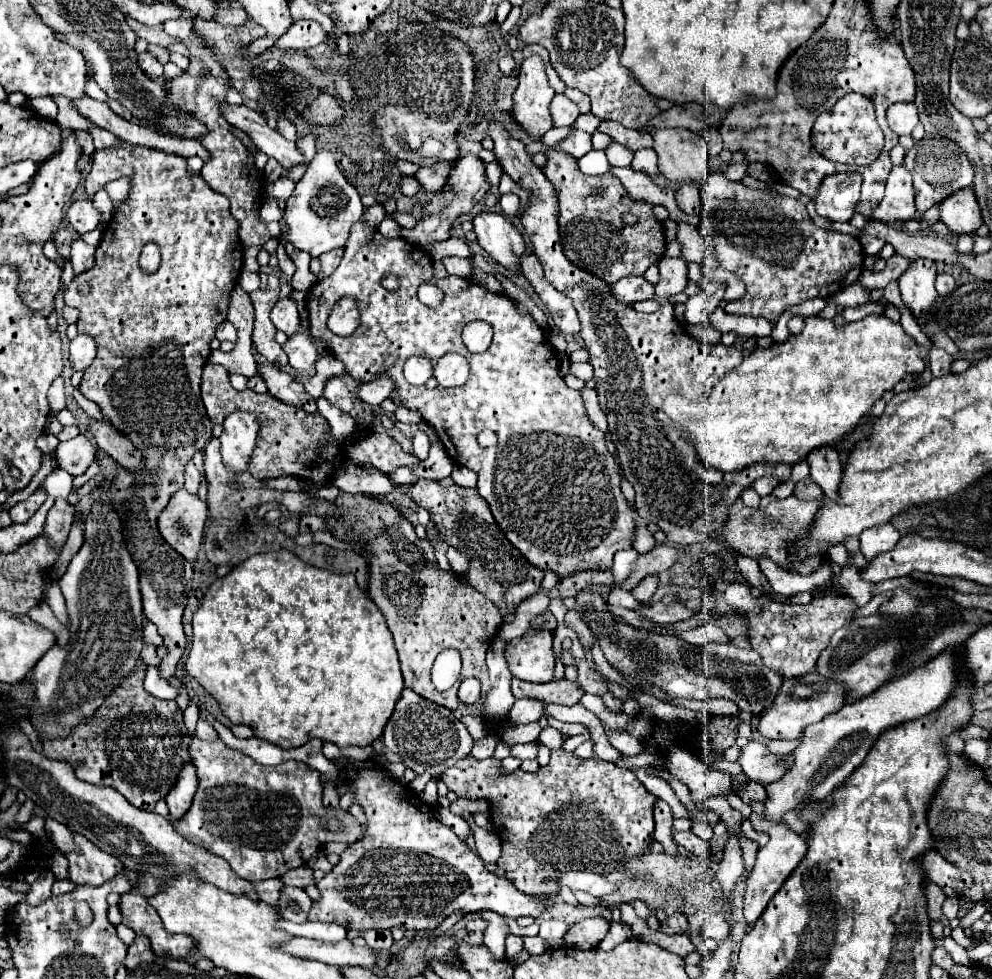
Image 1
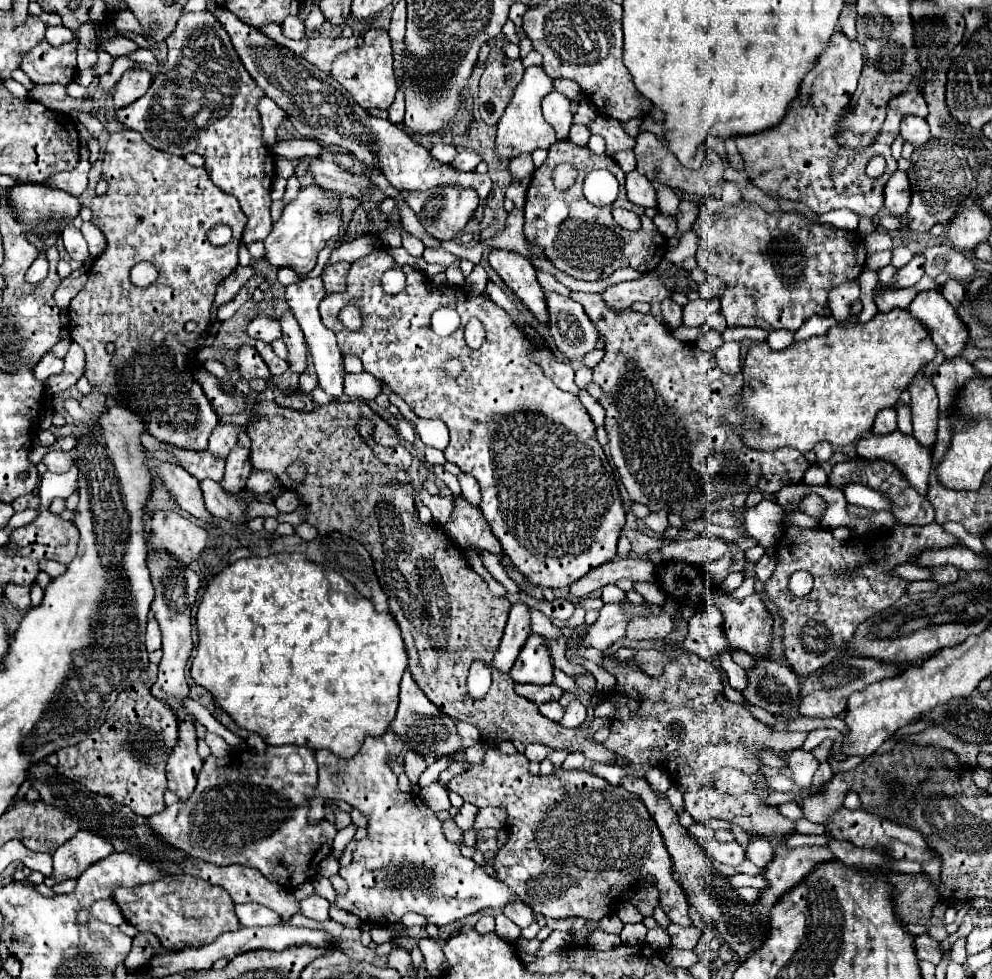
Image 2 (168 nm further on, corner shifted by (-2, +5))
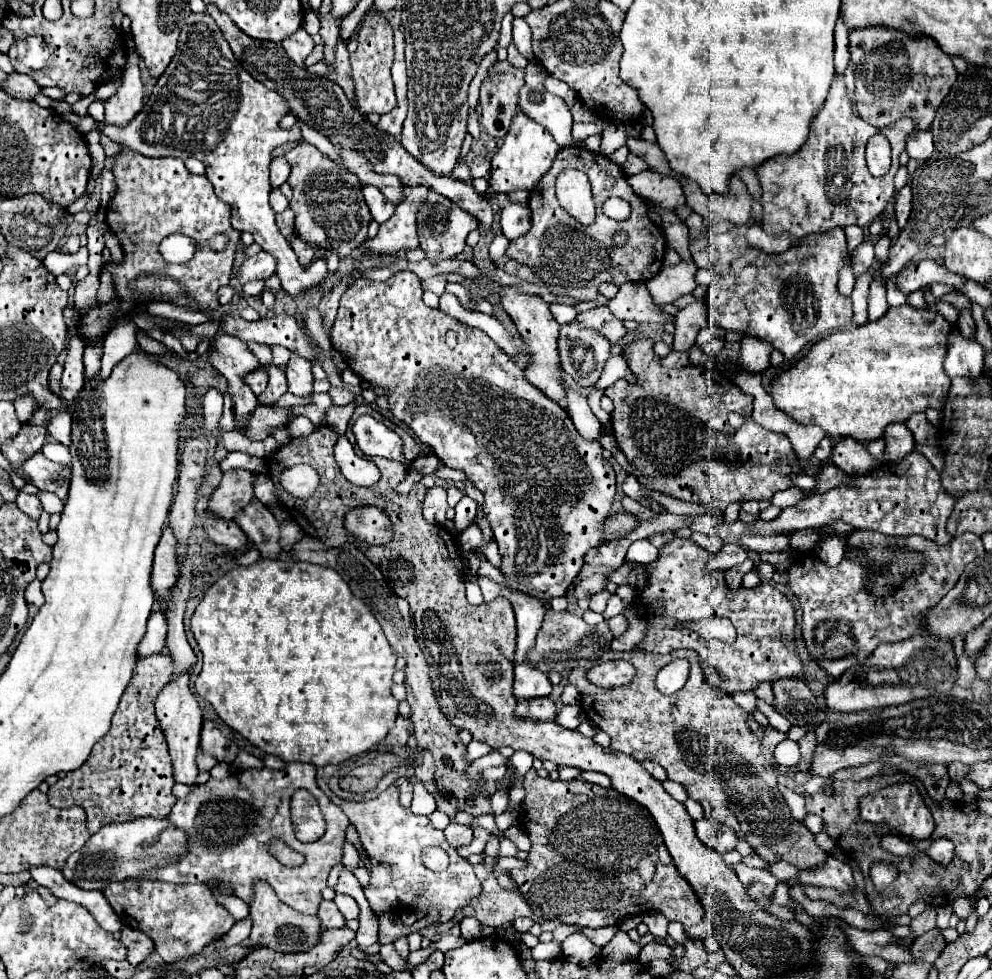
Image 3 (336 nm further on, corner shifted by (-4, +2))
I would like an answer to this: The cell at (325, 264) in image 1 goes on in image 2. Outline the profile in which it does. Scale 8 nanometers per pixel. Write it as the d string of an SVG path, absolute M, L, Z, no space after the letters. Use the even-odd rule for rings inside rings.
M335 263L323 271L325 293L341 293L345 291L345 273L349 271L349 263Z

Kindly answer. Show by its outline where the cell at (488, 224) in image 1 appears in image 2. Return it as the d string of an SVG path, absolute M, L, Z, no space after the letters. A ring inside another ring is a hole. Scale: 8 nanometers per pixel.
M495 249L489 255L489 265L517 295L517 299L533 313L533 317L545 325L549 321L545 293L537 281L537 271L533 269L531 261L519 253Z

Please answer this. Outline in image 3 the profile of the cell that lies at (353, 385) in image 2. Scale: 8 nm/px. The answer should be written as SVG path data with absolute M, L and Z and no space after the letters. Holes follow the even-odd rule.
M341 386L341 388L331 388L329 394L331 394L331 398L333 398L333 404L337 404L337 406L351 404L351 402L355 402L355 398L357 398L355 392L347 390L345 386Z

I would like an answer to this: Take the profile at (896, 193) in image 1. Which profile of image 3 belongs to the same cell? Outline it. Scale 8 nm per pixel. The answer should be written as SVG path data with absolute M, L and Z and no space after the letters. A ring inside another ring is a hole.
M903 186L901 190L897 190L897 196L895 196L895 220L899 224L899 228L903 228L909 220L909 214L911 214L911 206L913 206L913 196L911 196L911 188L909 186Z

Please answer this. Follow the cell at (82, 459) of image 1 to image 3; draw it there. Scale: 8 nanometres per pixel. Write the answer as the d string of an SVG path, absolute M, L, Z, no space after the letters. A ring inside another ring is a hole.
M41 452L31 456L23 464L23 474L31 484L35 484L39 490L49 490L57 494L61 500L69 494L69 482L71 482L71 468L65 464L51 462Z

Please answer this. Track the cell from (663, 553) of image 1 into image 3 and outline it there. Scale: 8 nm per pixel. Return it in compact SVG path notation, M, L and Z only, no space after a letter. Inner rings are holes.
M593 574L593 576L581 580L575 586L575 598L591 598L593 594L601 592L607 582L609 582L609 576L605 576L605 574Z

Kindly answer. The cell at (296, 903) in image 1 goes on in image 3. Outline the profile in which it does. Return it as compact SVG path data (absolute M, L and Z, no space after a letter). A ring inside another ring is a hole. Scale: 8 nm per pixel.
M323 900L323 902L319 904L317 916L319 916L323 928L343 928L343 926L345 926L345 918L343 918L341 912L337 910L335 902L331 902L331 900Z

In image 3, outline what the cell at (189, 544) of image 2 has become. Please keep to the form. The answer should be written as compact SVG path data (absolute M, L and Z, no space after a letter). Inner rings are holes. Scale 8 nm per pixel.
M171 526L163 528L163 536L155 548L155 560L153 560L153 572L151 572L151 584L155 588L155 594L161 590L171 588L179 580L179 558L177 558L177 538L171 530Z

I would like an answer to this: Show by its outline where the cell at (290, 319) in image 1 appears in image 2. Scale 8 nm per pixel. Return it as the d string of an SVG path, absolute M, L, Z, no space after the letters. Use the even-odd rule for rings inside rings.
M291 313L283 315L283 319L279 323L283 329L283 341L285 341L287 351L289 351L289 355L287 355L289 369L291 369L291 373L301 375L307 369L307 345L305 345L301 327Z

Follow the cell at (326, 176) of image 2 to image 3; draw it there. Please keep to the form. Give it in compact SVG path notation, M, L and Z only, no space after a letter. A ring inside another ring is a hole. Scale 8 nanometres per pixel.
M363 184L361 192L363 192L363 196L365 196L365 202L367 202L369 210L371 210L373 220L377 220L377 222L381 224L383 220L389 220L389 218L391 218L391 214L395 212L395 206L381 194L379 188L369 186L369 184Z

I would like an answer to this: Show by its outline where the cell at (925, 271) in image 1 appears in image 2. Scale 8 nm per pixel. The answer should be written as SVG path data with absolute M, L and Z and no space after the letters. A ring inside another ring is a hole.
M935 289L921 291L909 305L915 319L923 321L933 337L933 343L945 353L945 359L959 357L967 345L969 333L957 317L953 305Z

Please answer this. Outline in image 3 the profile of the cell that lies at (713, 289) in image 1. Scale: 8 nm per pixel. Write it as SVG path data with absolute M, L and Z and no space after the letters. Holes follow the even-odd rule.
M697 300L693 304L689 304L687 308L679 310L675 316L675 342L673 348L683 352L687 348L691 348L697 340L697 334L709 326L709 310L707 310L707 302Z

